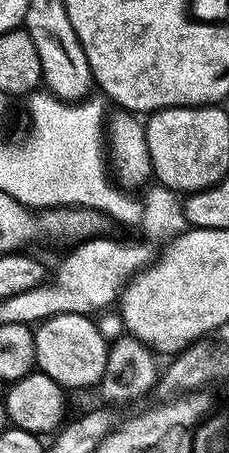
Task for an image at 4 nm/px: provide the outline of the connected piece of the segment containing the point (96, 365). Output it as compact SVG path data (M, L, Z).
M82 313L54 315L35 326L36 364L39 372L50 375L65 390L95 386L106 371L106 355L109 342L104 341L100 329L91 316Z

